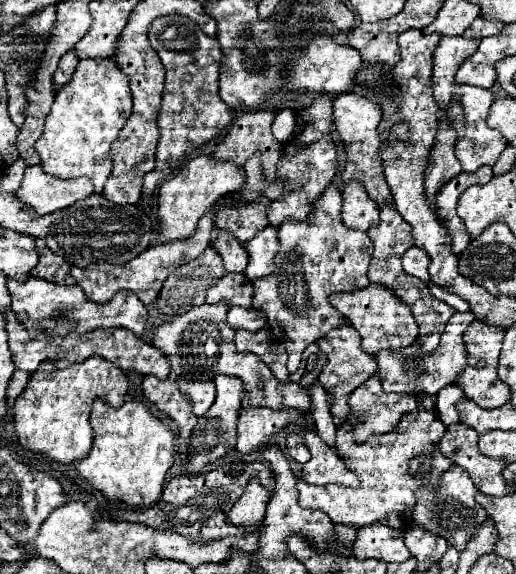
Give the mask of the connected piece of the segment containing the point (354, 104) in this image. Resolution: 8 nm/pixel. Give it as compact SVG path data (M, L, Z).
M338 95L334 99L334 123L336 129L342 137L342 143L346 147L346 169L342 171L342 183L348 185L350 181L360 181L366 189L366 193L372 197L372 201L382 207L390 205L392 193L390 187L384 179L384 163L380 159L380 149L382 149L382 139L378 133L378 125L382 121L382 111L380 105L360 97L360 95Z

